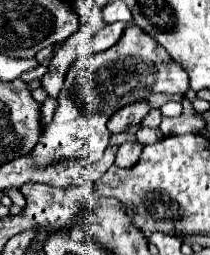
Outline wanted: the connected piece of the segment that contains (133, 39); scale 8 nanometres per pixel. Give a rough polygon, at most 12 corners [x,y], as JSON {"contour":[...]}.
{"contour":[[137,24],[75,60],[33,166],[101,160],[121,84],[167,96],[187,72]]}

